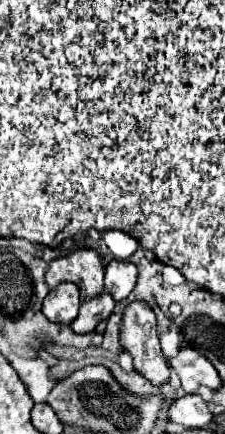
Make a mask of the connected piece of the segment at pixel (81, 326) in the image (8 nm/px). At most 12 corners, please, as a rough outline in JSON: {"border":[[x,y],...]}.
{"border":[[107,293],[81,303],[71,323],[75,333],[91,333],[113,313]]}

